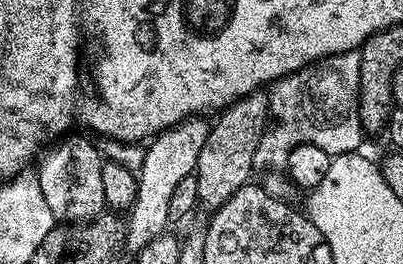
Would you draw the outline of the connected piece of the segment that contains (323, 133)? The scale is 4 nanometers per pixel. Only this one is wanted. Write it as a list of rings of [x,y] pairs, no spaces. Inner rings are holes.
[[[348,50],[270,83],[267,90],[270,121],[255,148],[254,169],[261,172],[284,171],[292,149],[301,143],[315,144],[330,157],[356,153],[365,137],[358,115],[360,67],[360,51]]]

